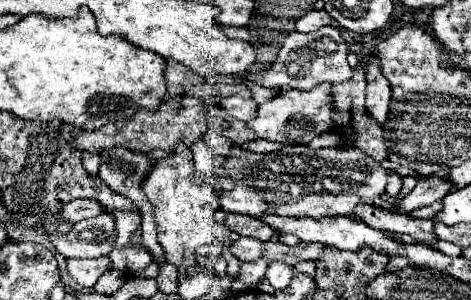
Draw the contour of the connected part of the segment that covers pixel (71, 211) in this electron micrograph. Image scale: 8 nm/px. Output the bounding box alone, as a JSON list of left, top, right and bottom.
[60,199,102,225]

